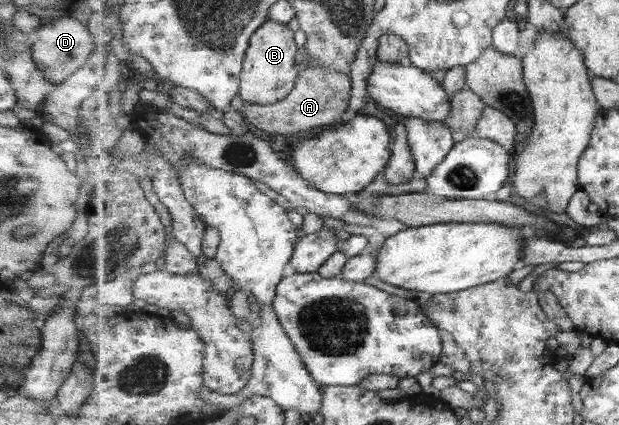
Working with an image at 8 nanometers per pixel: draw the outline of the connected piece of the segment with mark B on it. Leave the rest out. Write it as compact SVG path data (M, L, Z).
M269 19L251 37L250 45L247 49L247 56L243 62L243 72L241 73L241 88L239 97L244 102L256 103L258 105L272 105L286 99L296 85L302 67L296 64L296 55L300 51L300 46L296 43L295 32L284 22Z

